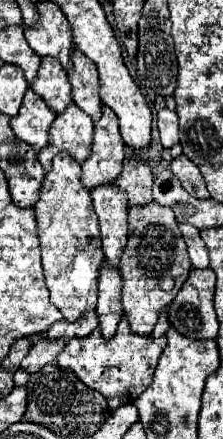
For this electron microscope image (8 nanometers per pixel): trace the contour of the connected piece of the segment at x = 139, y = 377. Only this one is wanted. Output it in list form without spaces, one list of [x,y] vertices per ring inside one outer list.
[[[167,308],[159,316],[159,320],[153,328],[153,334],[147,338],[131,332],[127,316],[123,316],[117,326],[117,334],[111,340],[105,340],[101,330],[97,328],[91,336],[83,338],[83,340],[81,338],[69,340],[63,348],[63,352],[57,356],[57,362],[63,368],[71,368],[85,386],[101,392],[107,398],[109,408],[119,408],[127,402],[135,402],[139,398],[139,394],[151,384],[157,360],[159,360],[163,348],[167,346],[167,338],[165,338],[167,330],[169,330]]]

